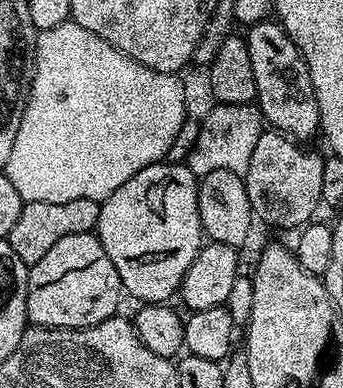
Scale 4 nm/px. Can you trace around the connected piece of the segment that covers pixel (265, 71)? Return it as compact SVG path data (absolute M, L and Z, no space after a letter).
M273 19L261 20L245 29L248 58L252 58L252 74L256 74L256 107L271 129L284 132L299 142L310 142L319 135L318 107L312 78L300 50L288 38L282 25Z

